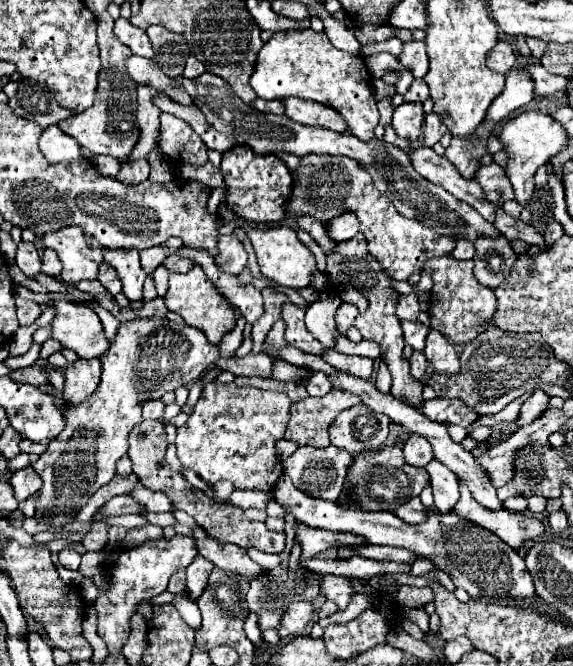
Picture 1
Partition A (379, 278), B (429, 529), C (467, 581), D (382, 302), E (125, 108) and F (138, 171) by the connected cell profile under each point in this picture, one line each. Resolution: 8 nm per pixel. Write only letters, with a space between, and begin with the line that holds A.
A D
B C
E
F

